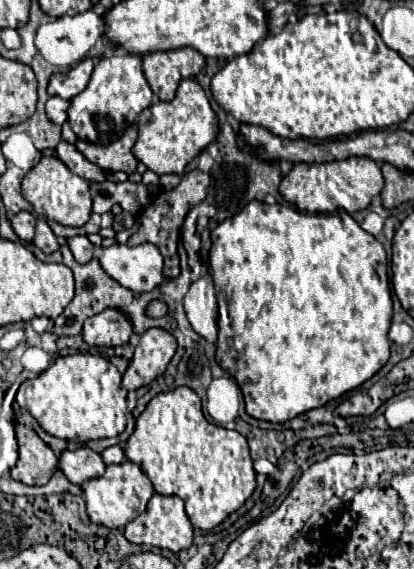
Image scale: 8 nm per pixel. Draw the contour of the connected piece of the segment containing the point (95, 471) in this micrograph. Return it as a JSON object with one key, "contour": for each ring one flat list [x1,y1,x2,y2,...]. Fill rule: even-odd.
{"contour":[[79,447,75,451,65,449,59,457,59,469,65,473,65,477,75,483,83,485,89,479,101,477,105,473,105,463,99,453,91,451,89,447]]}

